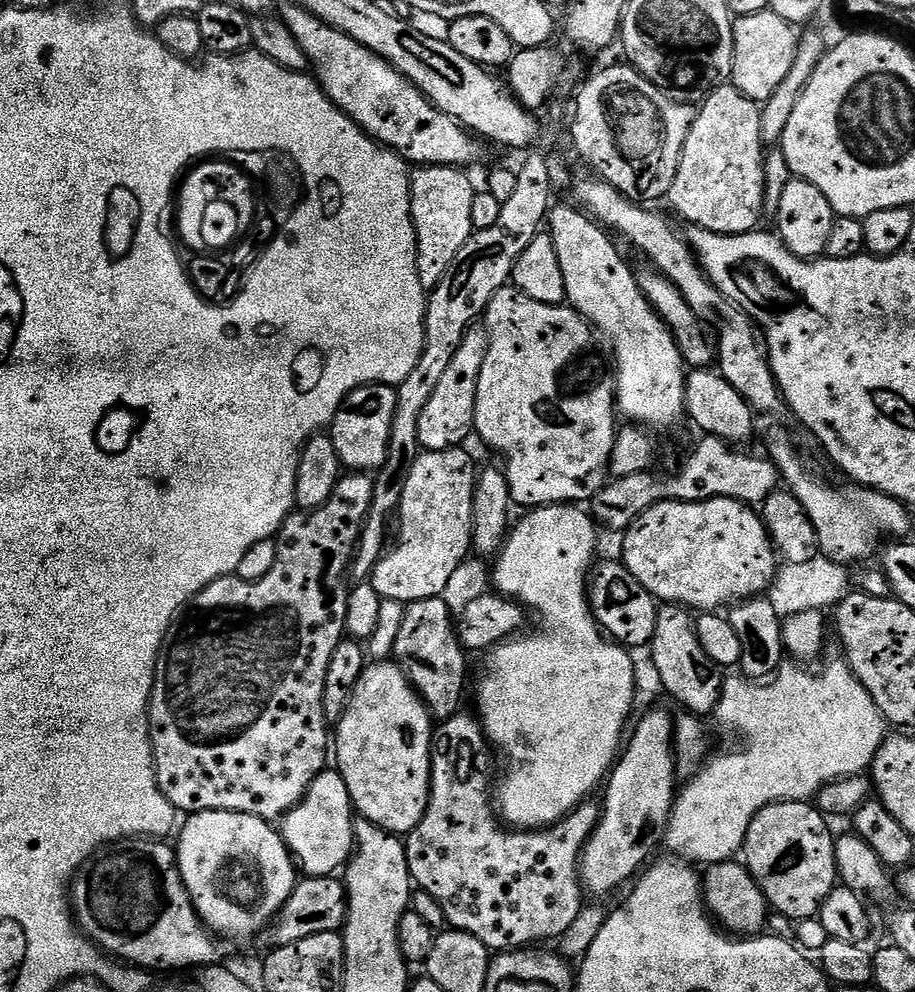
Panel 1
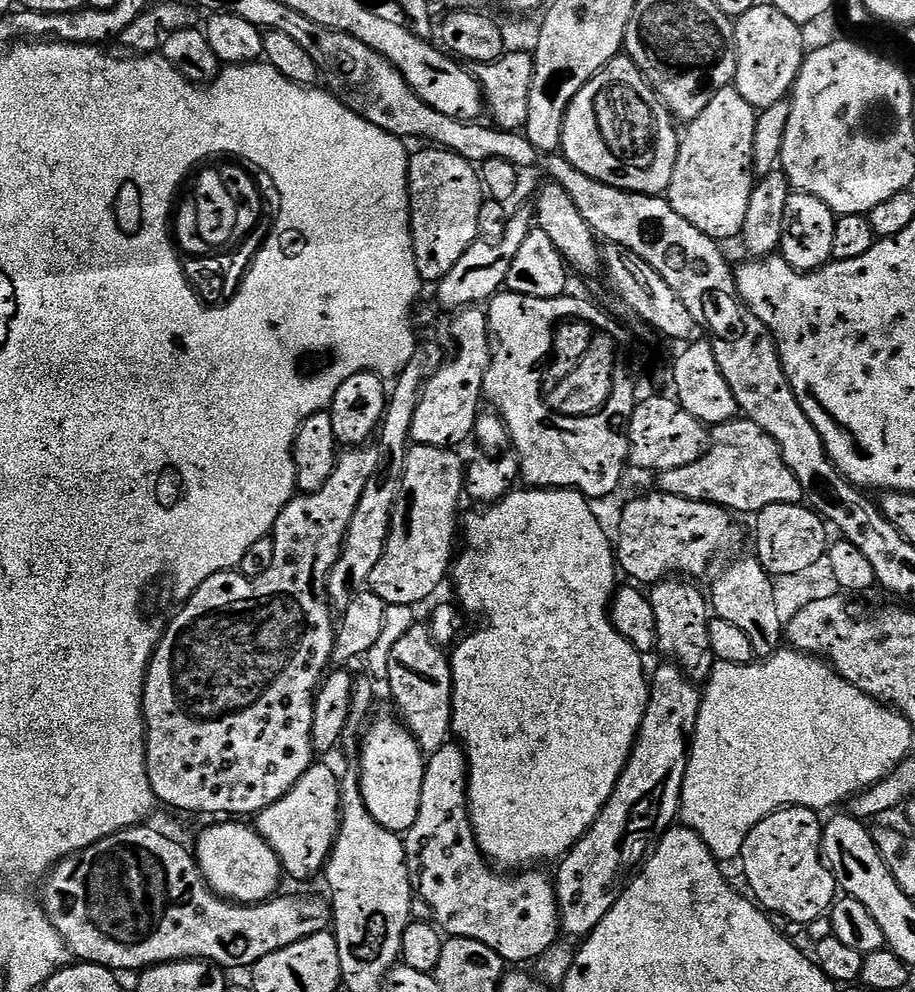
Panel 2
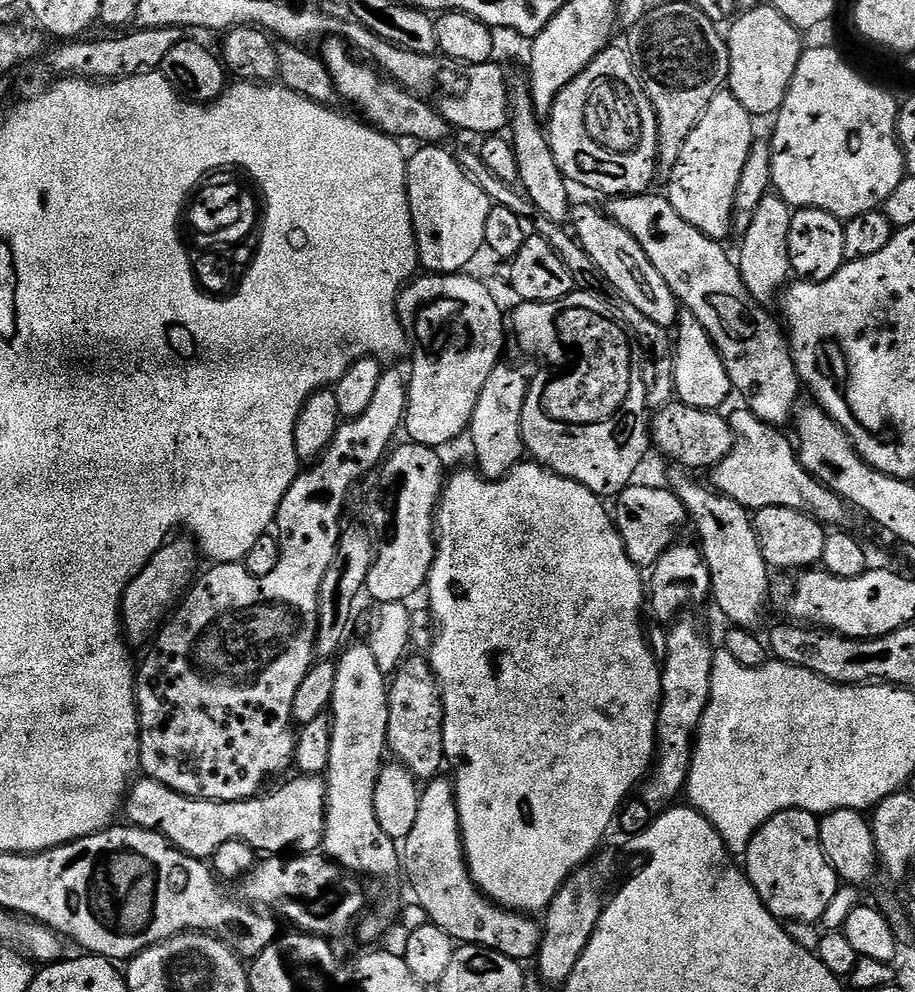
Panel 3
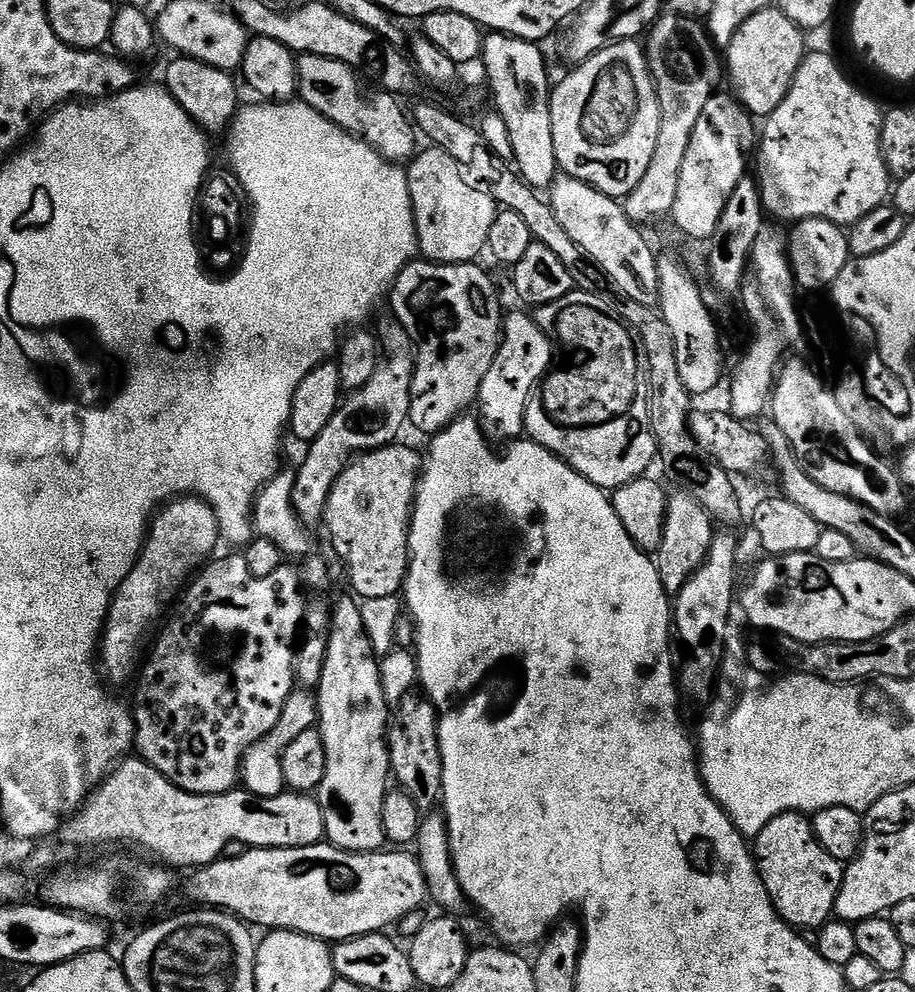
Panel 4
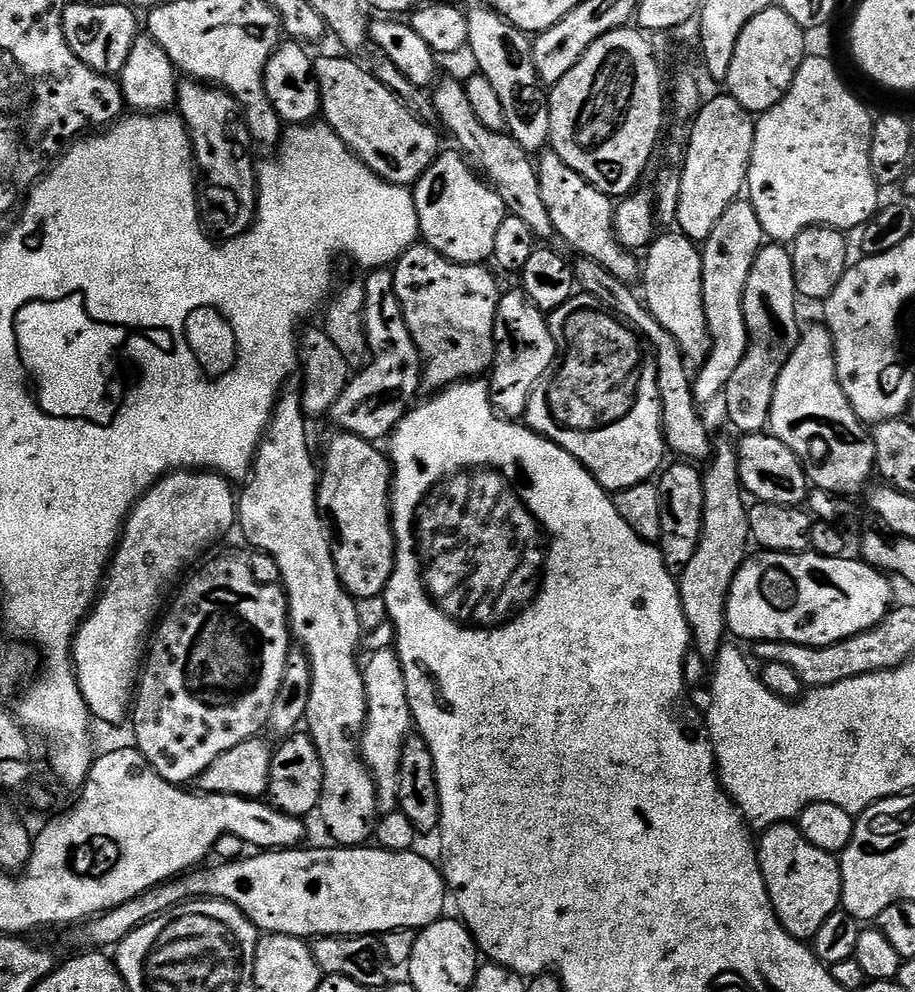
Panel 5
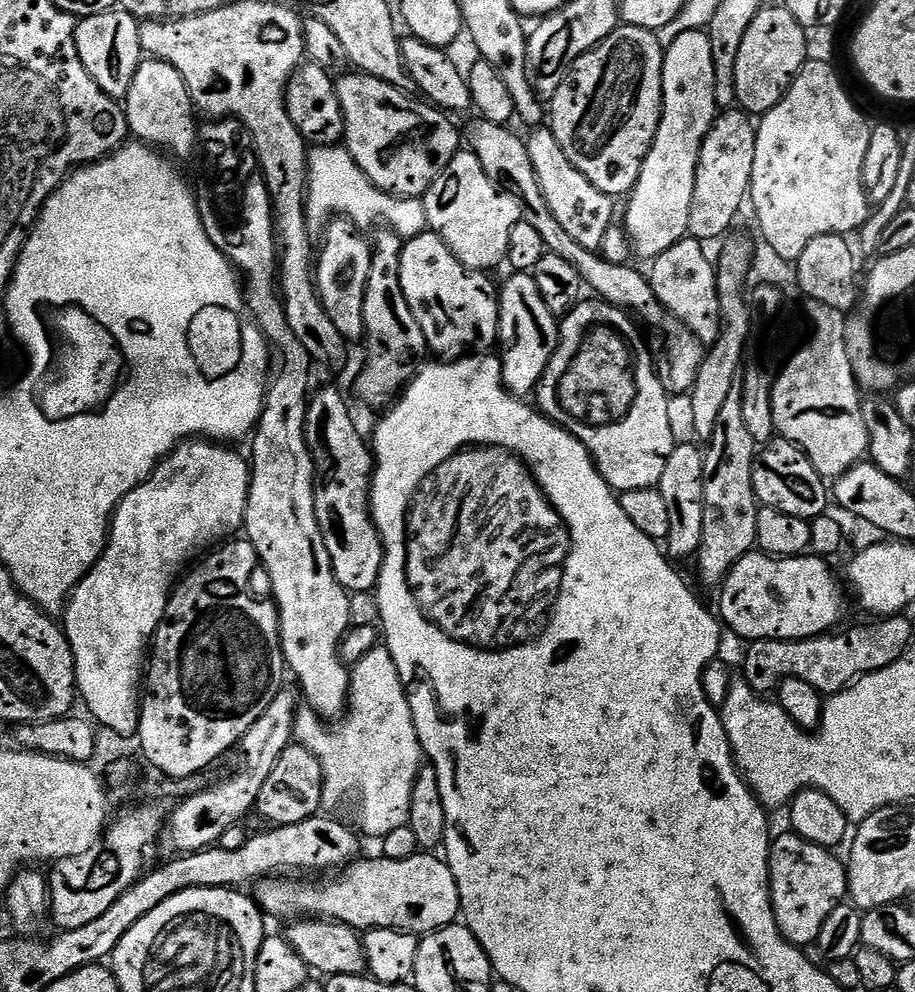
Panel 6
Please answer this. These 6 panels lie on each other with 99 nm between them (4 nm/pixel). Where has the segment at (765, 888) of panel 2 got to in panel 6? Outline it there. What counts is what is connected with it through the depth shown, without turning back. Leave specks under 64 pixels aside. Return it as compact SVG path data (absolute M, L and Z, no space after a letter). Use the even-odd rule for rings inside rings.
M795 834L780 836L771 841L768 853L768 883L772 886L772 909L778 930L792 944L815 945L826 918L849 895L848 870L835 851L814 846Z

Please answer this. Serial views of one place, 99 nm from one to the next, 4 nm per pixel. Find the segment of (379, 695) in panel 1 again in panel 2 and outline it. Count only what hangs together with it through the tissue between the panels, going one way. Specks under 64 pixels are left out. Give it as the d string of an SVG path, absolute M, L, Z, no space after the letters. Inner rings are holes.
M391 711L378 712L363 729L364 741L360 744L360 768L358 767L360 793L366 802L366 810L370 810L370 814L374 814L374 818L382 826L386 826L386 830L407 834L410 826L414 826L414 818L418 818L422 802L426 753L420 749L399 715Z

